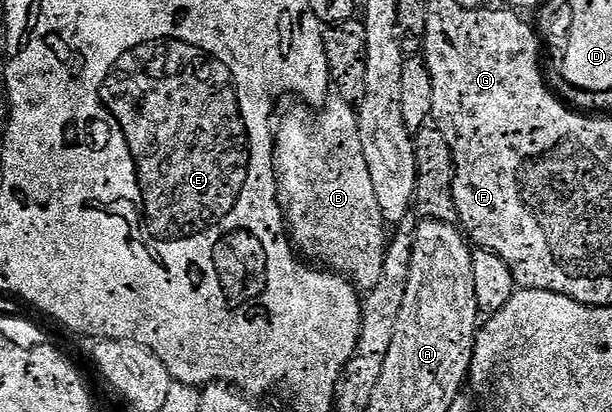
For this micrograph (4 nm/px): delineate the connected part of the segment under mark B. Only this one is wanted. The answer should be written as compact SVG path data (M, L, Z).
M340 98L326 99L323 106L314 110L312 107L306 106L304 103L297 102L294 108L289 108L281 116L281 125L276 125L275 141L273 143L273 168L277 171L277 190L280 196L282 209L291 204L291 216L295 222L295 228L301 240L296 247L302 253L306 250L315 250L315 246L325 246L321 250L325 250L325 258L327 262L333 262L339 266L339 270L345 270L345 277L348 278L362 293L368 294L373 291L375 286L379 286L379 277L383 275L383 258L385 257L385 249L389 247L390 237L385 236L387 223L384 214L380 210L379 201L377 201L375 189L371 184L371 174L368 173L366 159L363 154L362 143L360 142L358 113L355 111L354 105L341 100Z

